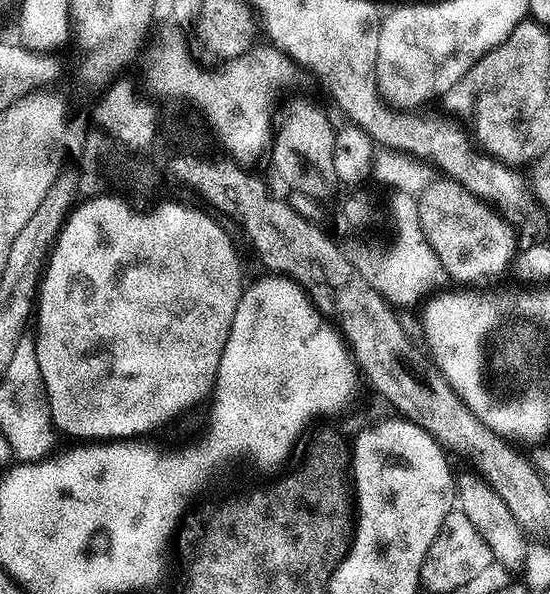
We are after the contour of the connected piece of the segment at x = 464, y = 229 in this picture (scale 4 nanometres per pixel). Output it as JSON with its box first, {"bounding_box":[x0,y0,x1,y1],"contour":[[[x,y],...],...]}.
{"bounding_box":[415,177,519,281],"contour":[[[447,177],[437,178],[417,196],[415,206],[419,225],[451,280],[474,281],[496,275],[502,272],[509,262],[512,263],[517,256],[519,247],[513,227],[487,200],[474,195],[461,183]]]}

